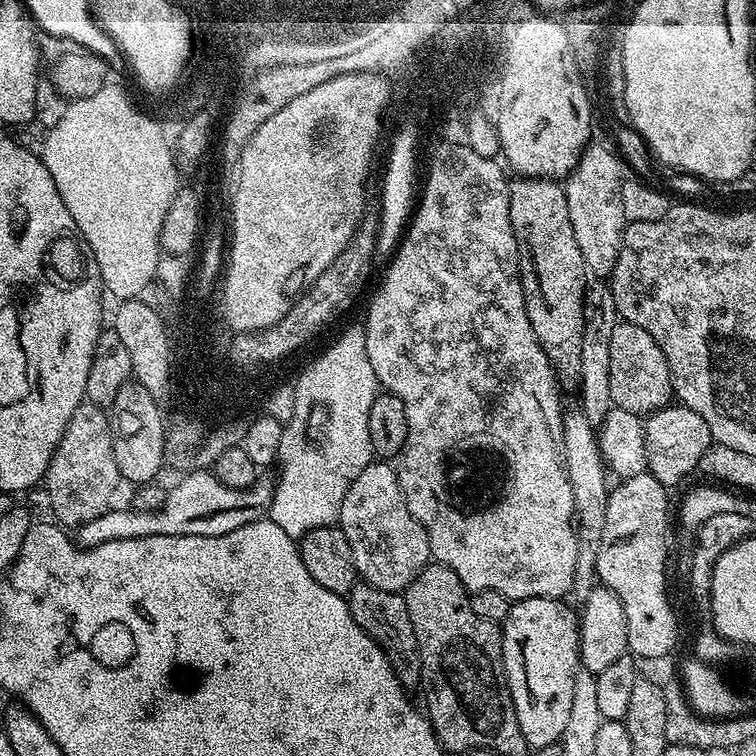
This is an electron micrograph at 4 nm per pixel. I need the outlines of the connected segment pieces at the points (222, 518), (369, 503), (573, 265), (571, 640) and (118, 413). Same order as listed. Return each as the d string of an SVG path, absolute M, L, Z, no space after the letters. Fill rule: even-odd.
M208 470L189 471L180 478L172 489L167 489L164 505L158 510L143 512L134 510L131 506L113 506L98 514L98 518L90 518L90 522L80 525L78 529L79 543L85 548L93 548L102 542L112 542L118 538L230 534L230 530L238 530L238 526L265 519L272 506L274 484L271 479L257 479L249 488L231 488Z
M391 463L368 464L366 470L350 482L350 490L346 490L346 498L342 498L338 527L350 542L357 577L363 583L378 586L378 590L403 593L430 563L433 554L422 522L418 522L406 506L399 471L388 464Z
M516 178L509 183L510 226L518 246L522 294L526 298L526 314L542 350L552 361L552 367L561 377L579 377L582 355L583 328L586 317L584 291L588 288L589 273L586 271L582 252L578 248L574 229L570 224L565 185L552 178Z
M526 598L513 603L502 625L502 654L508 689L518 714L518 726L529 749L550 746L559 741L570 718L570 705L574 703L574 678L580 668L580 622L577 609L564 604L563 599Z
M135 382L124 384L110 406L114 462L118 462L121 481L128 483L129 480L129 485L151 484L157 479L160 468L165 467L163 440L166 416L160 413L160 407L150 390Z

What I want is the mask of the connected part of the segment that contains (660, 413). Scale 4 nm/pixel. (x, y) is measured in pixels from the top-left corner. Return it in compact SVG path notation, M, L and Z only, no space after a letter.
M683 406L659 408L644 420L646 434L646 452L648 454L648 472L665 489L672 490L675 484L680 484L691 472L695 473L700 466L702 454L711 448L714 441L710 434L710 426L694 410Z

